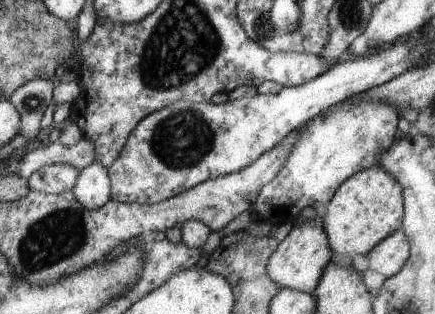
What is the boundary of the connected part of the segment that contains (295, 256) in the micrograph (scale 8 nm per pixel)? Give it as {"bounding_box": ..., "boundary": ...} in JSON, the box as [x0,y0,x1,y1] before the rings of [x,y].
{"bounding_box":[268,220,331,294],"boundary":[[[307,220],[302,227],[294,227],[279,244],[268,262],[268,275],[281,288],[312,294],[320,283],[323,273],[331,259],[328,235],[321,220]]]}

